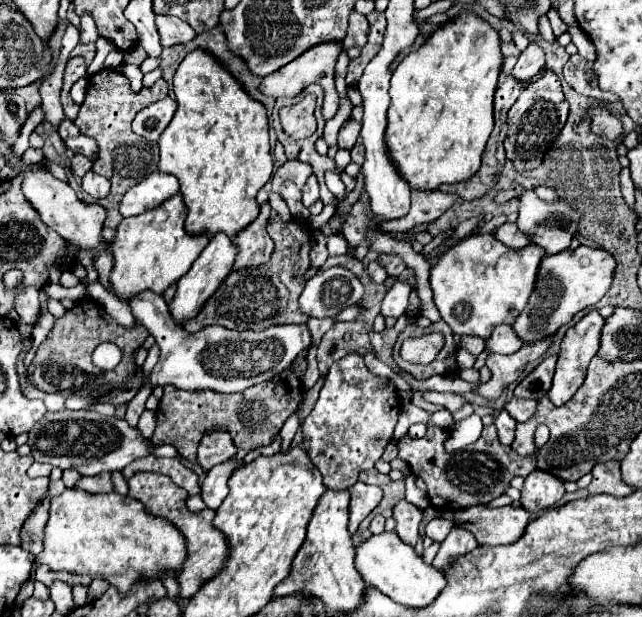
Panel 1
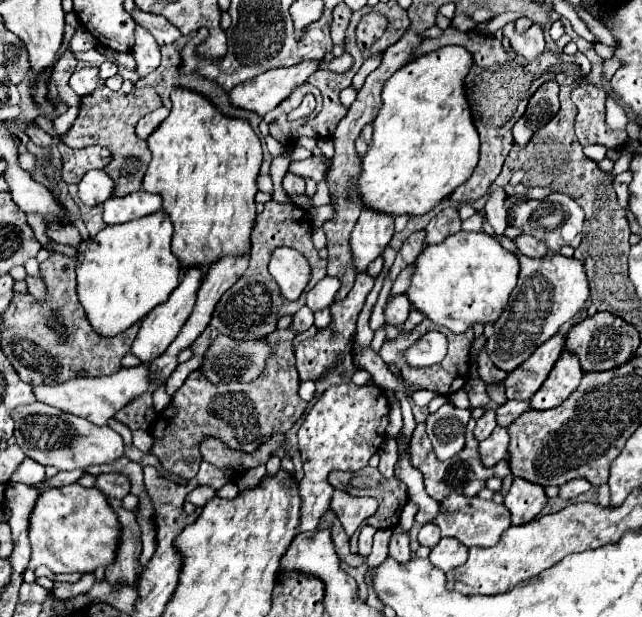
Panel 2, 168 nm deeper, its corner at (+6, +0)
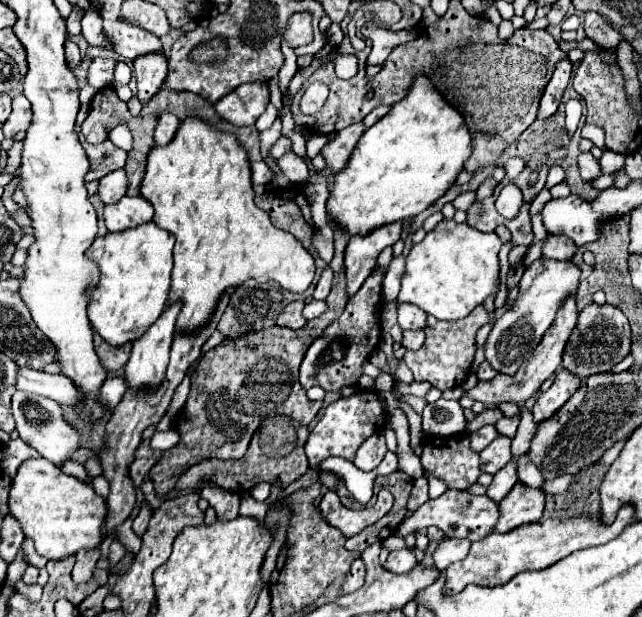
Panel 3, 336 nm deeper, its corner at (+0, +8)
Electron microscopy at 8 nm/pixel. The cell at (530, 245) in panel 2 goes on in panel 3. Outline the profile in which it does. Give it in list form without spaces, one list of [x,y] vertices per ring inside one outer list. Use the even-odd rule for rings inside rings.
[[[551,235],[543,245],[543,257],[547,259],[571,261],[575,253],[577,253],[577,245],[571,243],[571,239],[567,239],[565,235]]]

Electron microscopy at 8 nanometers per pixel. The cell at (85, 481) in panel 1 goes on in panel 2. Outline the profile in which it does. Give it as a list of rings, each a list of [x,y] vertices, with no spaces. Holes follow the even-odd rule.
[[[101,473],[97,475],[95,487],[99,487],[107,497],[123,499],[129,493],[129,479],[119,473]]]

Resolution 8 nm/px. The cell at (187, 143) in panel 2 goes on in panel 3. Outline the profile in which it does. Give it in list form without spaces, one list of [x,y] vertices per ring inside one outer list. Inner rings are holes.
[[[201,119],[183,121],[169,145],[153,147],[141,181],[141,197],[155,209],[153,223],[177,239],[169,291],[169,303],[181,301],[177,333],[203,329],[223,293],[247,279],[277,281],[291,293],[303,293],[315,277],[309,251],[291,233],[275,229],[269,215],[253,203],[249,159],[235,135],[219,133]]]

